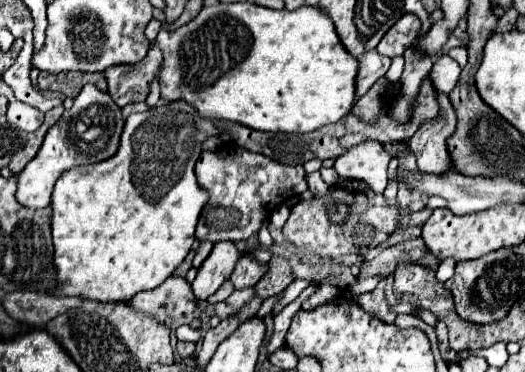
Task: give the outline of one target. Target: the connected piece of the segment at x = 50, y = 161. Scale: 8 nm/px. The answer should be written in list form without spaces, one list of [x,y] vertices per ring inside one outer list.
[[[93,84],[83,86],[79,96],[75,98],[73,108],[69,112],[63,112],[59,122],[49,128],[37,156],[23,168],[23,172],[19,172],[17,200],[27,208],[49,206],[57,178],[69,168],[111,158],[117,152],[121,130],[123,130],[121,108],[111,100],[111,94],[95,88]]]

